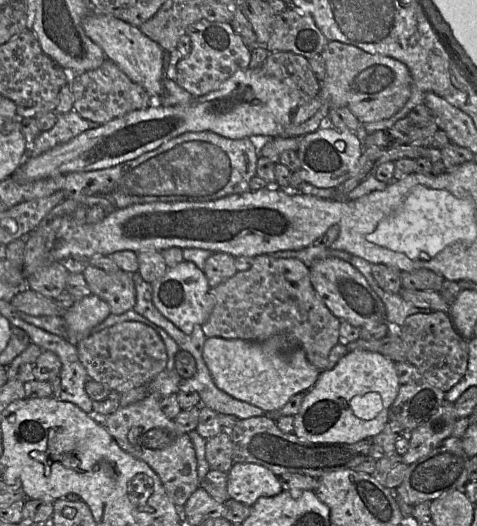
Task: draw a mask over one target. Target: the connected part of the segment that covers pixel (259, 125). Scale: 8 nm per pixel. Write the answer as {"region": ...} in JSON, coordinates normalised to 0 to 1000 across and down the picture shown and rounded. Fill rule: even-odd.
{"region":[[[520,129],[495,137],[468,156],[457,169],[413,184],[394,198],[344,202],[331,194],[319,196],[308,205],[270,213],[256,222],[182,247],[136,274],[82,297],[61,300],[38,319],[38,338],[50,344],[75,344],[140,329],[233,319],[319,287],[390,251],[440,249],[478,264],[522,262],[526,268],[587,260],[608,238],[629,202],[631,186],[618,167],[591,152],[558,143],[549,137],[549,129]]]}

